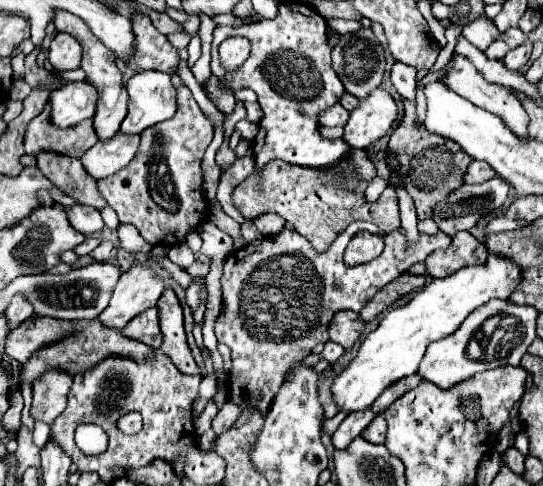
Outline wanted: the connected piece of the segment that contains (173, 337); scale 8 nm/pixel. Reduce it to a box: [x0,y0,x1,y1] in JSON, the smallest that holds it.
[157,288,201,374]

